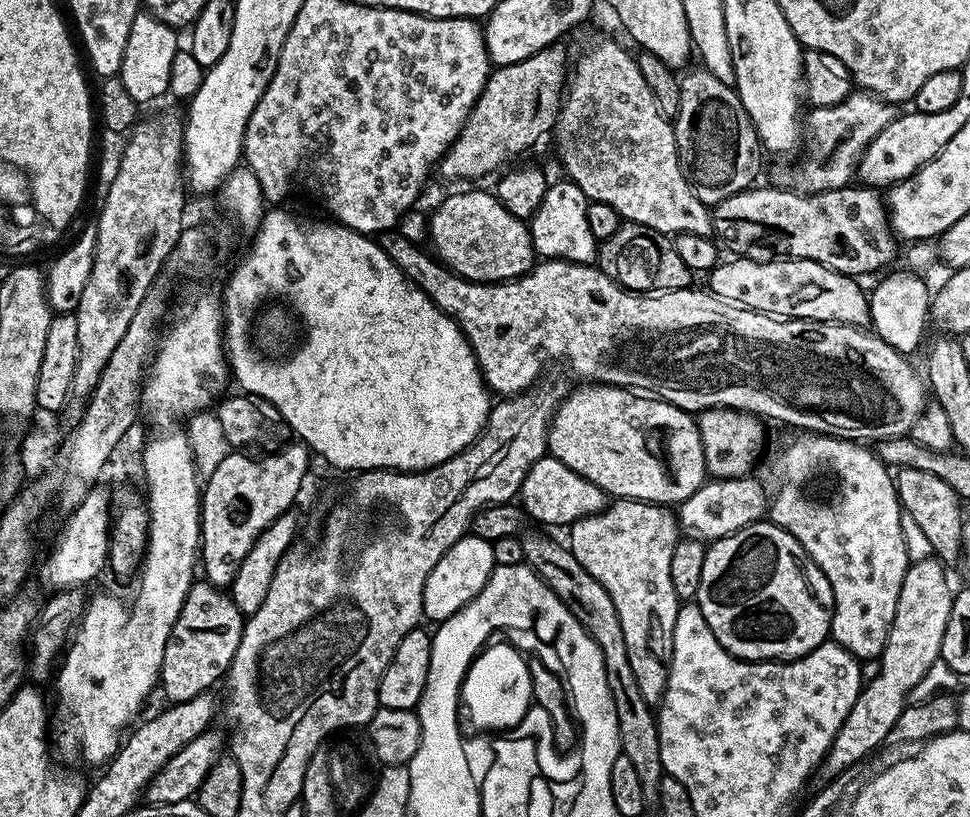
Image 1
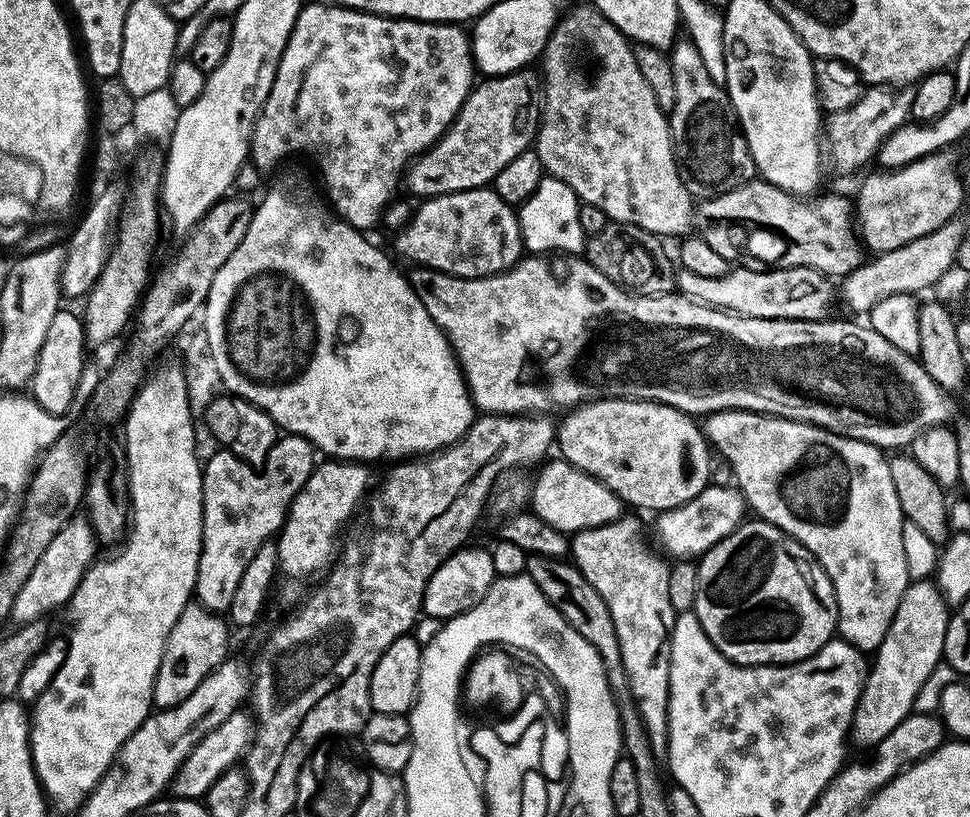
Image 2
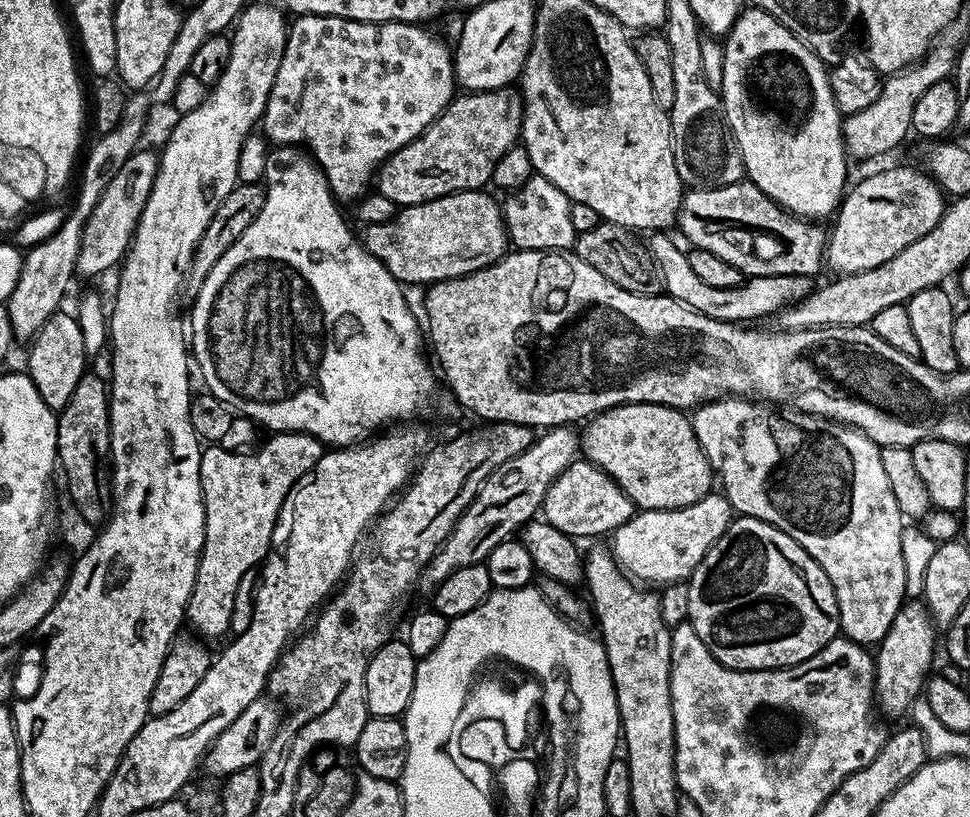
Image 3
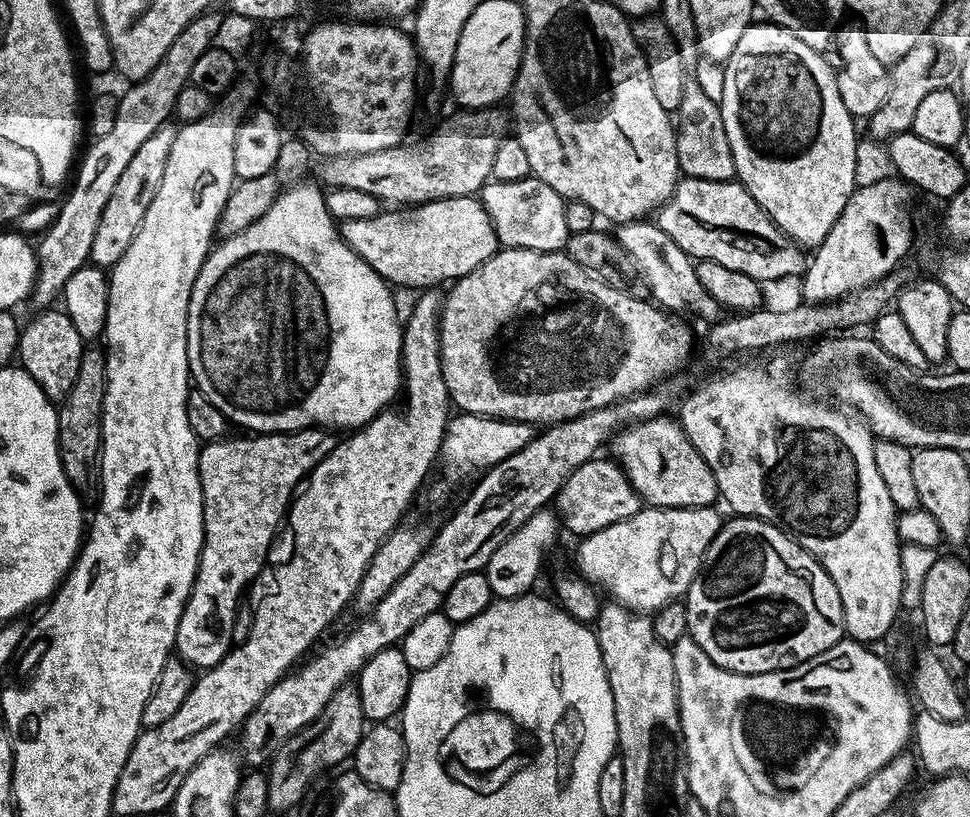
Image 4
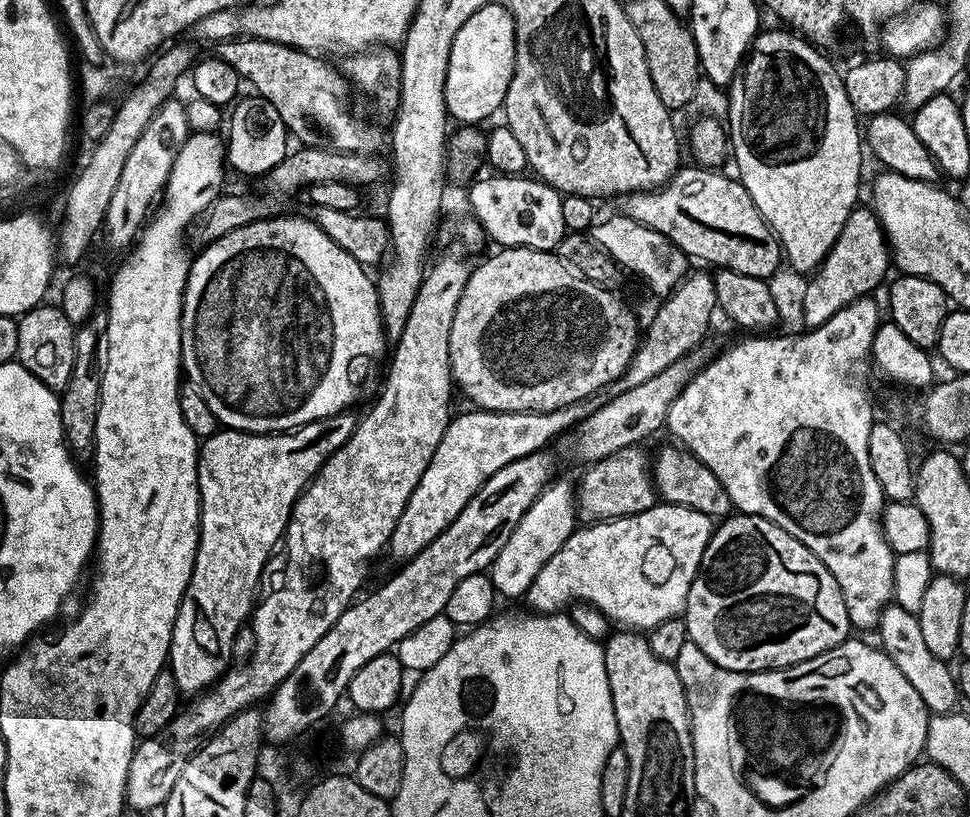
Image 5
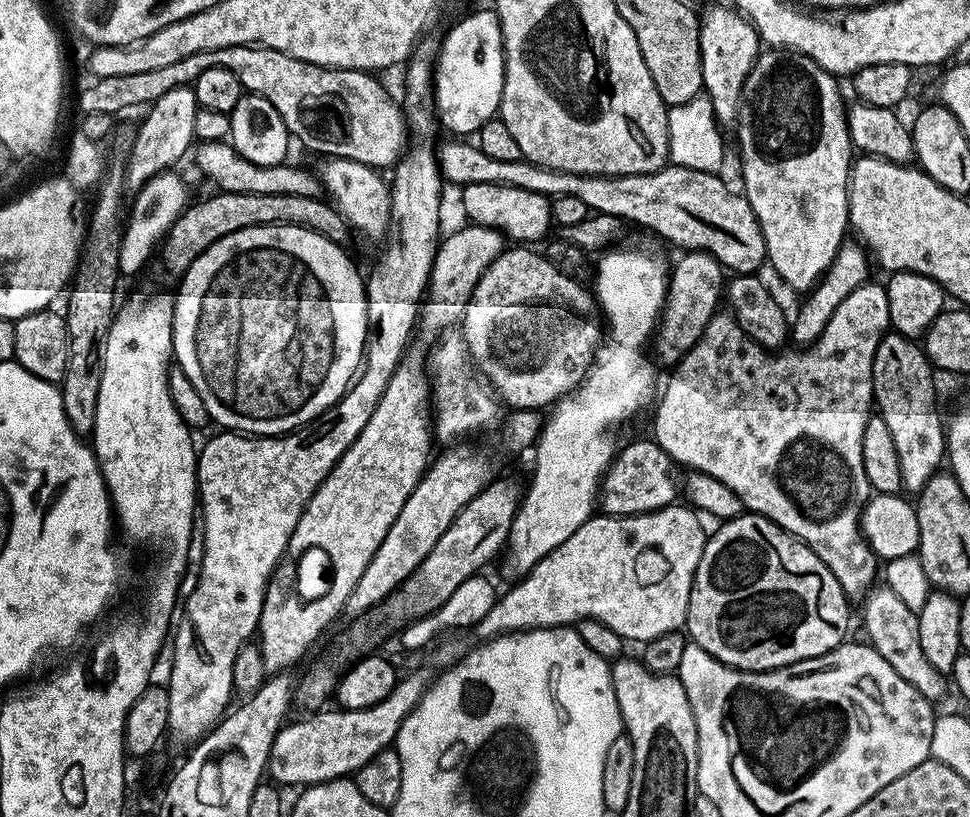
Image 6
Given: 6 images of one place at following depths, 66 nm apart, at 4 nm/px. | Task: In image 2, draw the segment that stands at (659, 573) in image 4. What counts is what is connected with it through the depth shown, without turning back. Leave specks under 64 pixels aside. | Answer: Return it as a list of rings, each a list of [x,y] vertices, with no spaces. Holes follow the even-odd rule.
[[[717,482],[709,483],[707,488],[702,489],[690,502],[686,502],[677,508],[670,508],[667,512],[661,512],[655,517],[656,536],[660,544],[669,552],[667,555],[672,558],[699,558],[715,546],[722,538],[726,538],[739,524],[745,523],[746,505],[744,496],[740,489],[735,486],[723,488]]]

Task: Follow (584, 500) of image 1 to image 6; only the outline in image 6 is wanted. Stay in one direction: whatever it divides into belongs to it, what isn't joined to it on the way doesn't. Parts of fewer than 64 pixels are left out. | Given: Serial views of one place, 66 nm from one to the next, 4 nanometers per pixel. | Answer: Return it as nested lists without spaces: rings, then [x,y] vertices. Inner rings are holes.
[[[655,439],[632,440],[621,447],[612,458],[612,465],[604,473],[600,482],[598,504],[610,516],[641,516],[647,512],[656,512],[677,503],[678,480],[676,484],[677,465],[658,446]]]

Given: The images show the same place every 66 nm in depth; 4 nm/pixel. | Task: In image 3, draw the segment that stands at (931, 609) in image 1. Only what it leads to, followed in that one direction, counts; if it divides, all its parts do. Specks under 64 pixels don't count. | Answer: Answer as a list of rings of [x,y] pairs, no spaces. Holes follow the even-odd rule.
[[[906,602],[898,610],[890,630],[881,638],[874,656],[878,708],[888,716],[900,716],[925,691],[932,668],[932,655],[938,652],[938,629],[923,603]],[[937,635],[937,636],[936,636]],[[929,671],[929,672],[928,672]]]

